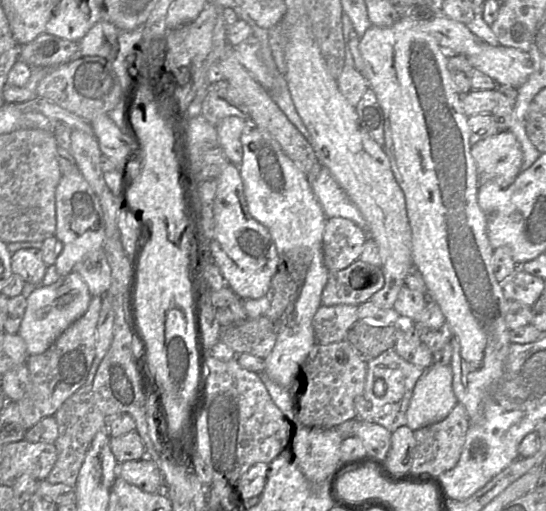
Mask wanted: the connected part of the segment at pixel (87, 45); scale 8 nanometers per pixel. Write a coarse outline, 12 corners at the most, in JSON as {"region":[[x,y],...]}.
{"region":[[100,20],[78,41],[69,61],[99,56],[111,62],[119,32]]}

